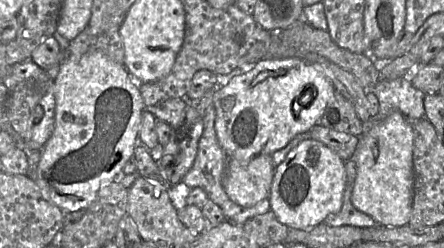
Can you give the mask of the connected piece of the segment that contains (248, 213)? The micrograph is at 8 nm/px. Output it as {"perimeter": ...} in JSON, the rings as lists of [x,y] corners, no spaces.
{"perimeter":[[[210,105],[205,110],[204,130],[198,144],[197,155],[191,169],[186,173],[182,179],[182,183],[189,188],[202,188],[215,204],[217,204],[223,211],[226,220],[243,226],[243,224],[250,218],[262,215],[271,210],[270,197],[264,198],[262,201],[252,207],[242,207],[234,203],[226,194],[223,187],[223,179],[226,174],[228,156],[221,147],[215,129],[216,110],[214,105]]]}

